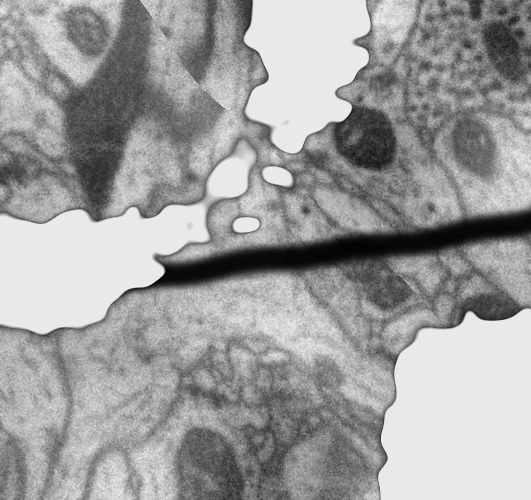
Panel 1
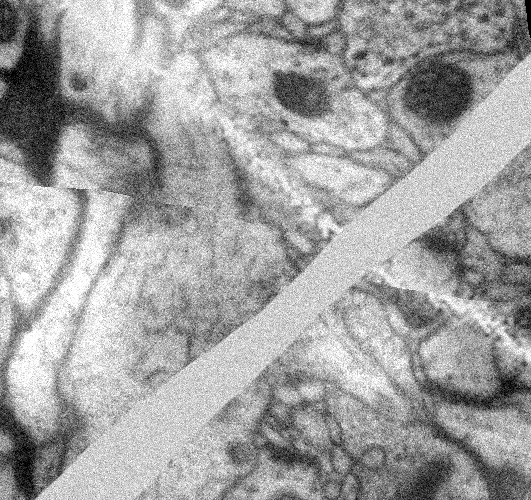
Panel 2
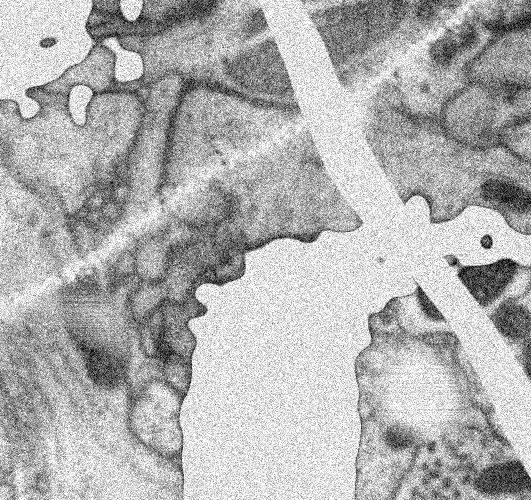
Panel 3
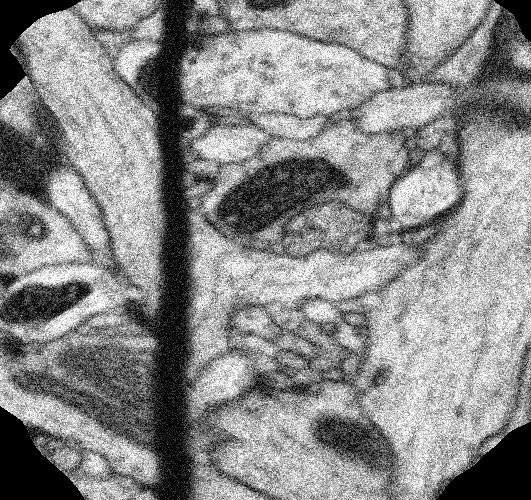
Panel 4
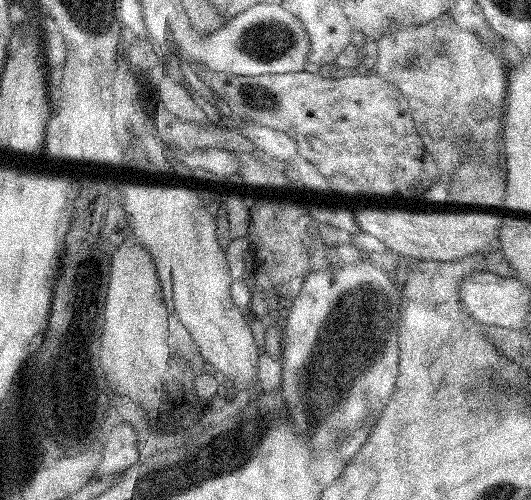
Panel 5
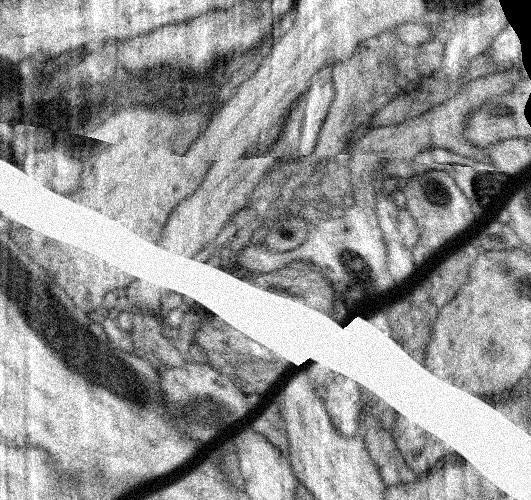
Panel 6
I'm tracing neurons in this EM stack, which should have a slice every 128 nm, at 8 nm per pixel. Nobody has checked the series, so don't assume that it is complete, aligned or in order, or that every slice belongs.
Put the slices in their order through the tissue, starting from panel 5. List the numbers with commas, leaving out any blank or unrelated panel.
5, 6, 3, 4, 1, 2

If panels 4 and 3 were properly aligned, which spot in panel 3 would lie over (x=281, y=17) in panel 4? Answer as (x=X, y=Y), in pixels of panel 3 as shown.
(x=365, y=439)

